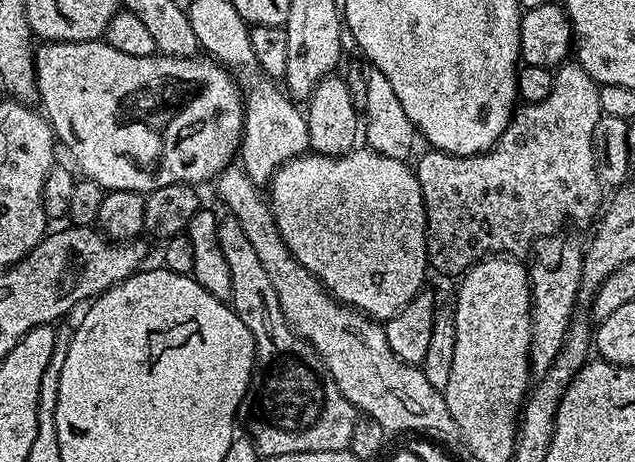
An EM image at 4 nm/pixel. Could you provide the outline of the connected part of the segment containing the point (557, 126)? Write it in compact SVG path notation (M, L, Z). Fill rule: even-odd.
M568 60L555 67L552 75L550 96L546 96L546 100L542 100L539 104L521 105L513 113L512 121L509 122L506 129L502 132L502 136L491 150L485 150L483 154L456 158L454 155L447 154L441 150L425 149L425 154L421 156L420 163L415 163L414 169L418 184L422 188L426 220L428 221L428 264L435 273L437 270L440 274L456 274L455 276L460 276L463 275L465 270L476 265L477 261L485 256L527 255L533 249L537 240L545 239L557 233L563 227L560 226L563 222L588 222L592 217L595 219L601 213L600 178L602 179L602 174L596 164L596 153L592 143L592 133L596 130L596 125L601 115L600 105L598 104L599 91L600 86L580 67L580 63L575 60Z

